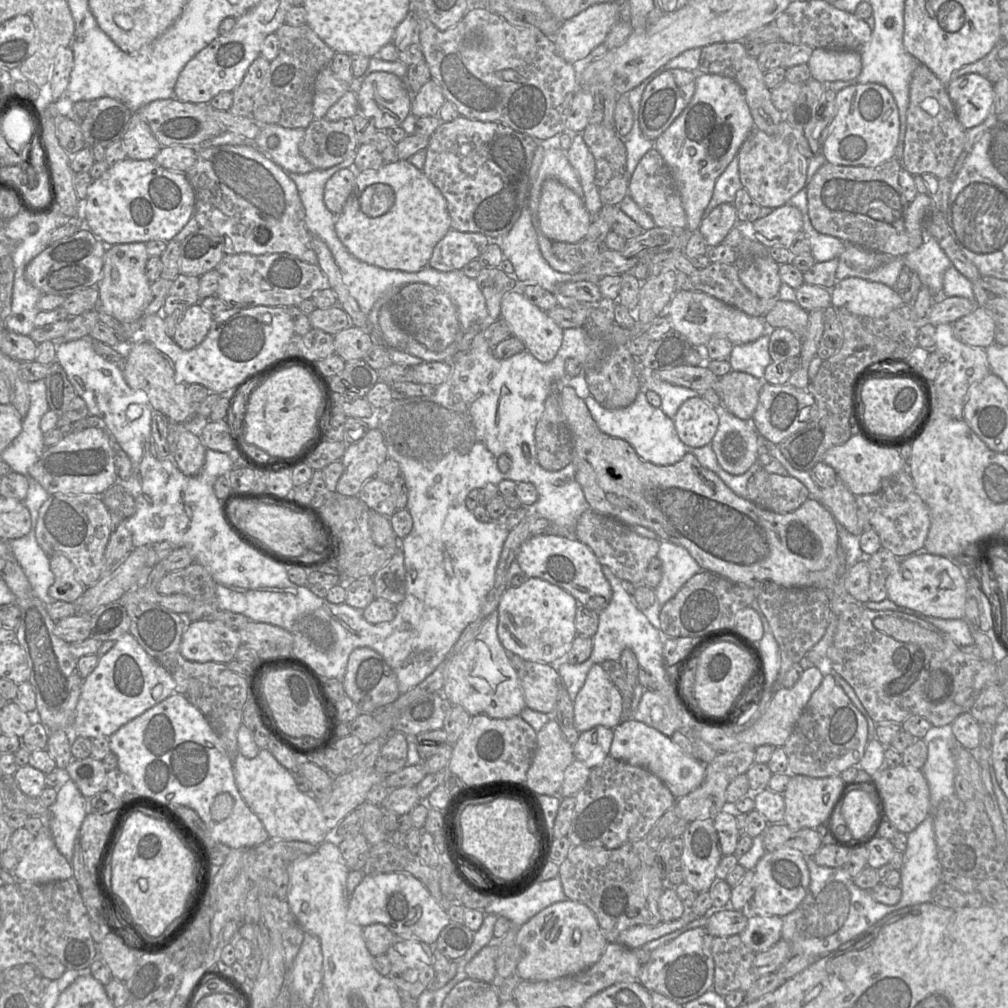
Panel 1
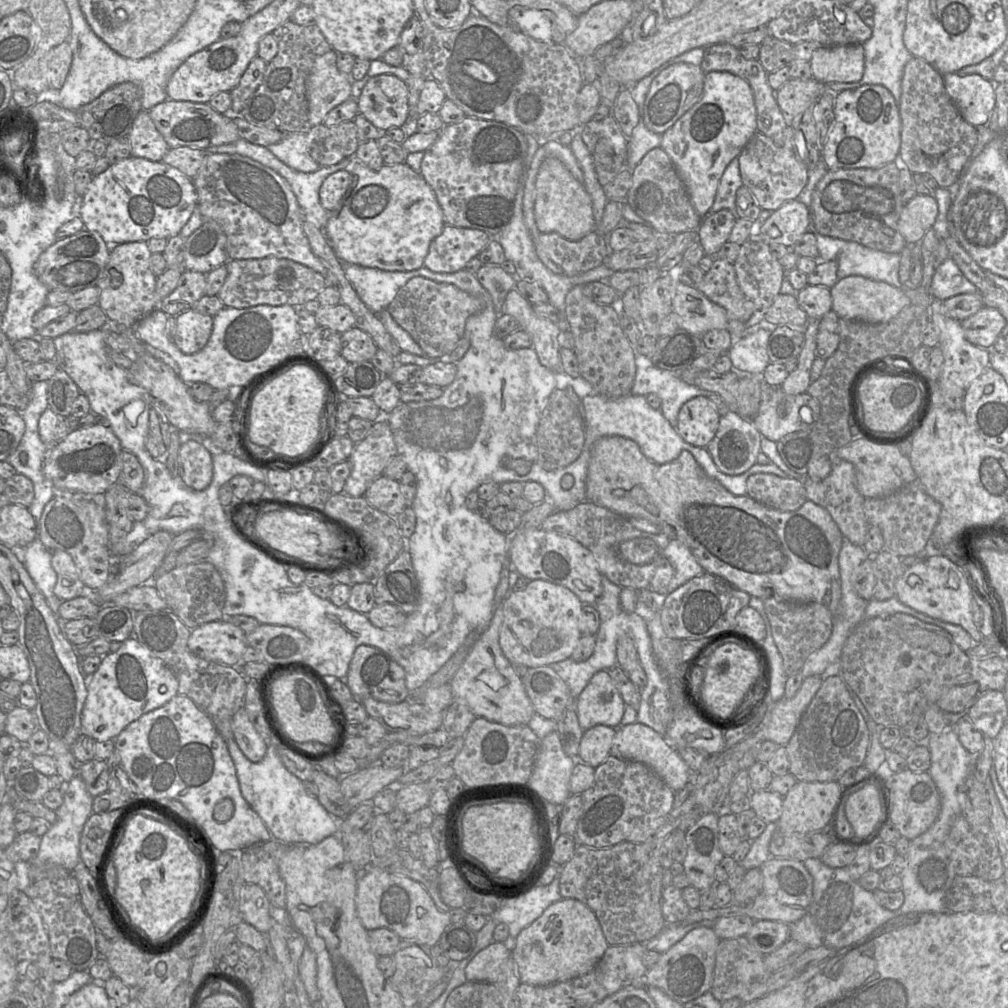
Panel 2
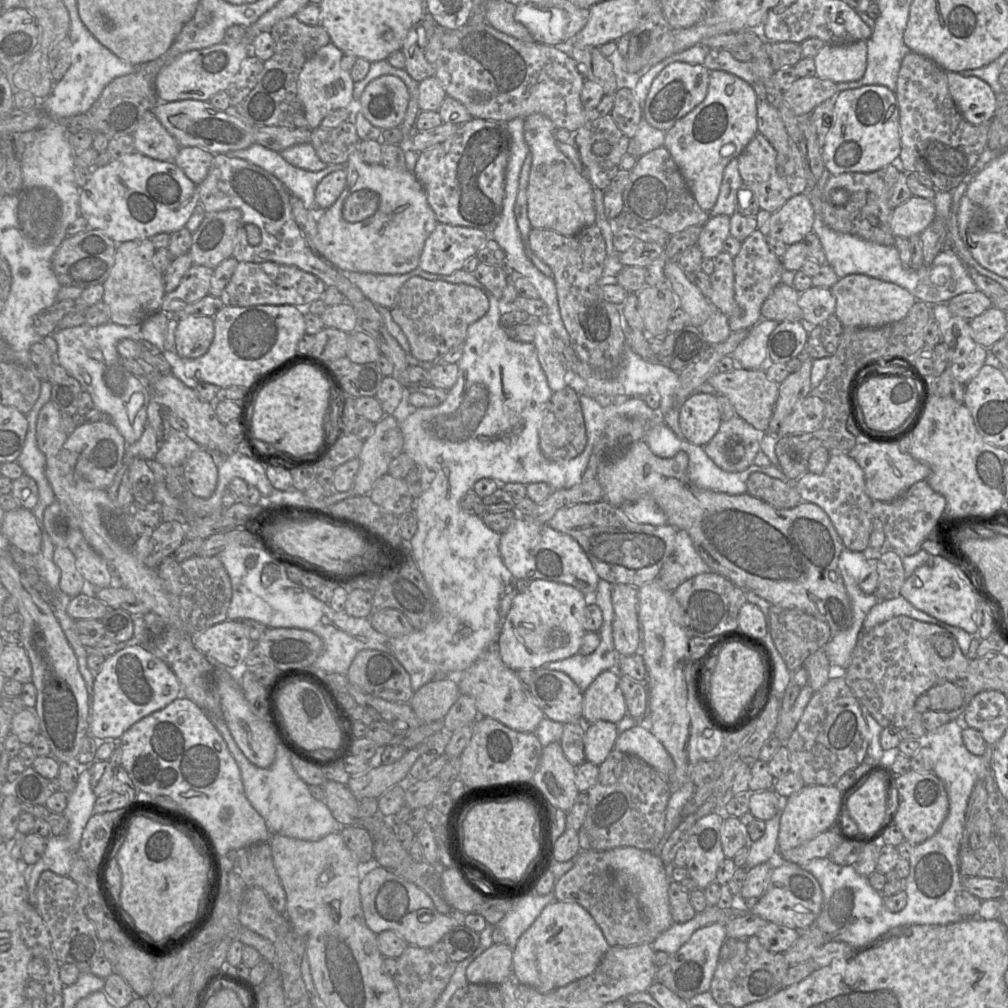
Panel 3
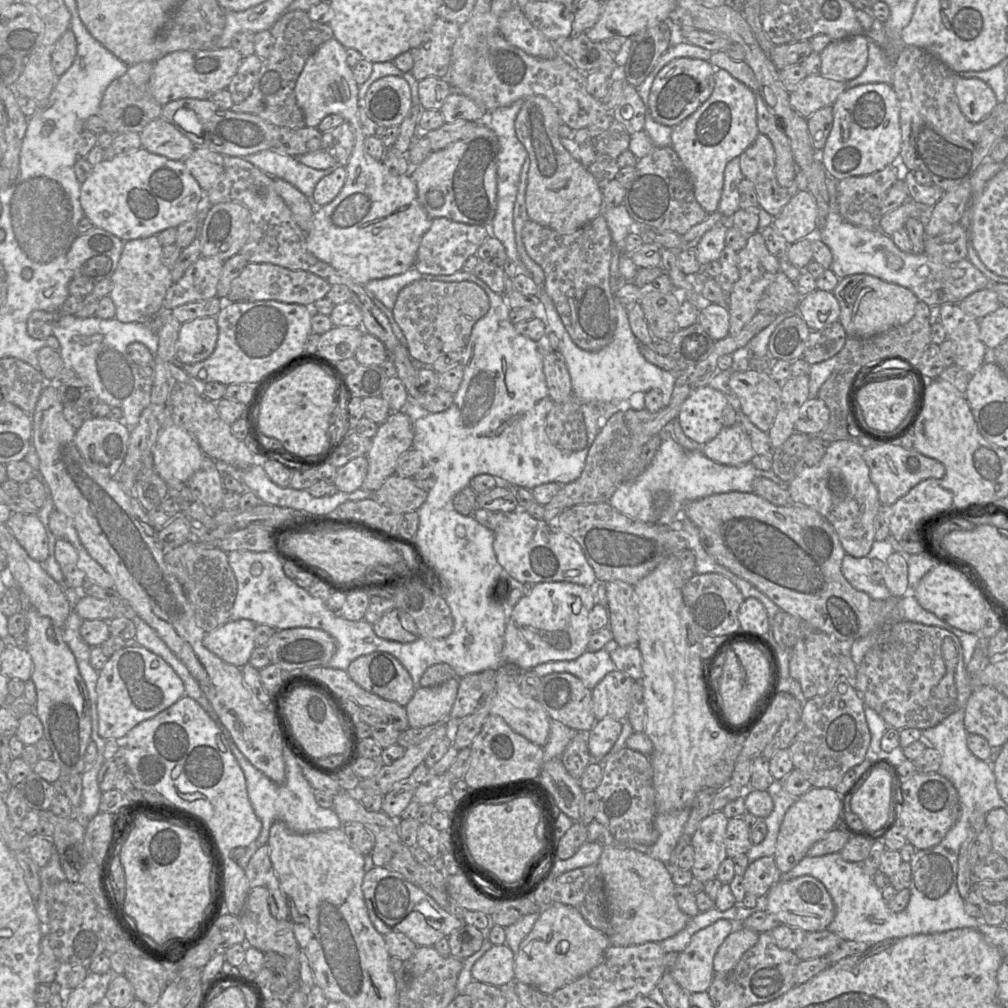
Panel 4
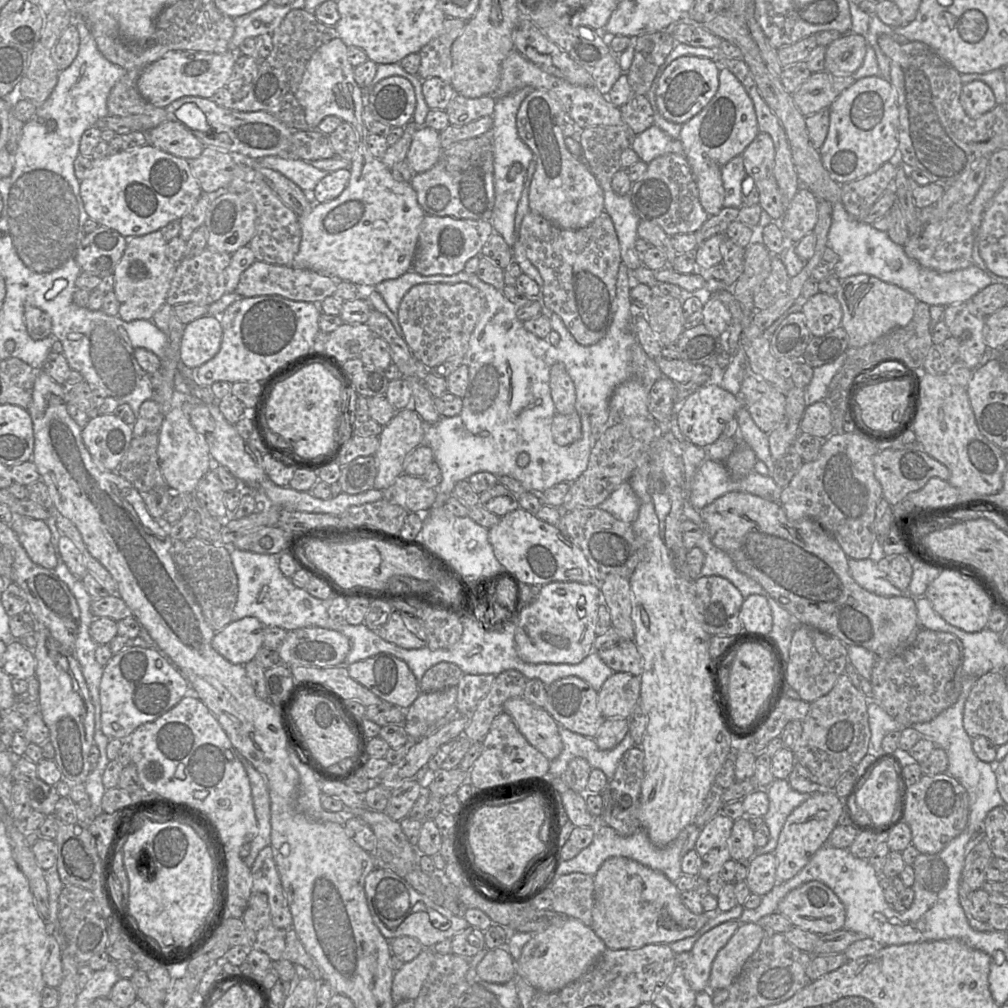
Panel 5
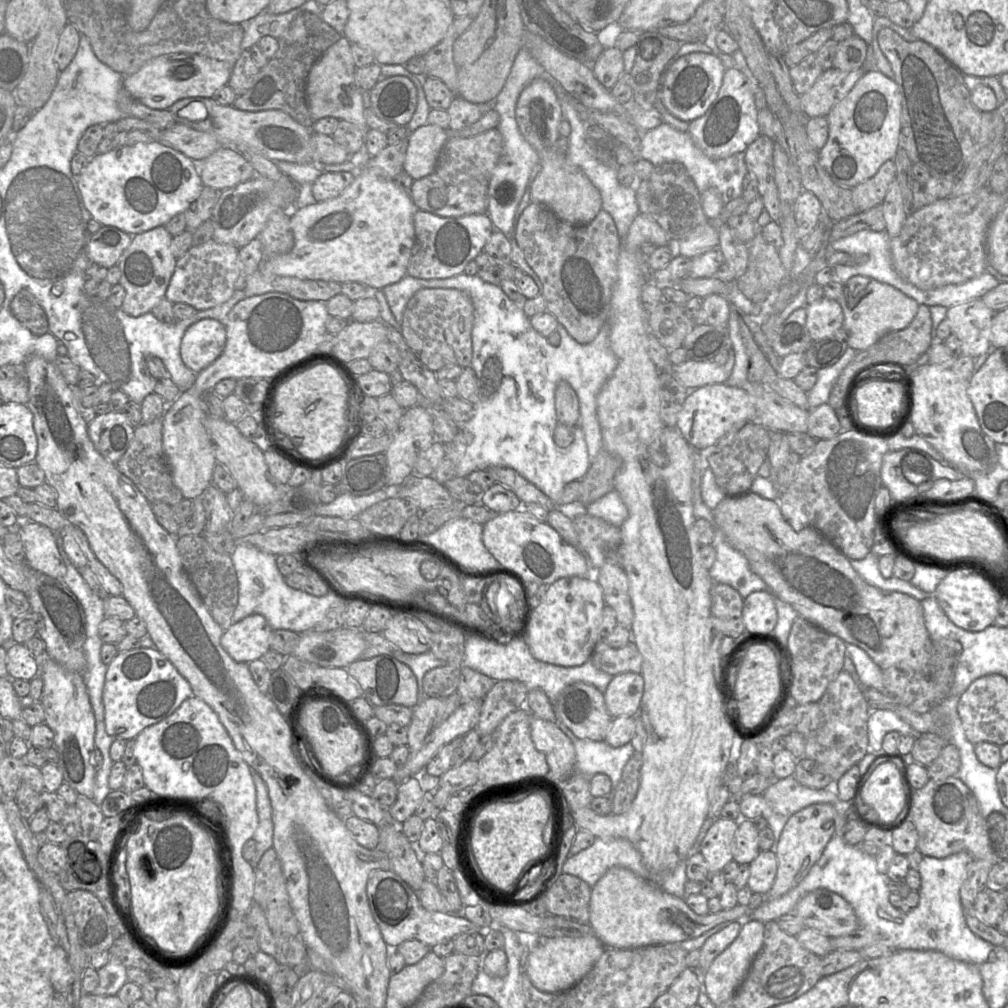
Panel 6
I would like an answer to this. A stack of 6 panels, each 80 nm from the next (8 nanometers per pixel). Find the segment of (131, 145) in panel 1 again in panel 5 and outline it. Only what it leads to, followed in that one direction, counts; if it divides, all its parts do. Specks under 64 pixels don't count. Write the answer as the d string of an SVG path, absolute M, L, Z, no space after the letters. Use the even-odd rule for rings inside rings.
M166 120L147 133L148 143L174 156L192 160L200 156L205 146L183 125Z

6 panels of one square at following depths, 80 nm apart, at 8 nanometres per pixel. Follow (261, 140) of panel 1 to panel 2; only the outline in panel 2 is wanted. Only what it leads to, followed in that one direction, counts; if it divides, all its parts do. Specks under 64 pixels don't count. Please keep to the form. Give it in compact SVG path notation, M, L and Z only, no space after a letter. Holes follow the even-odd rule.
M283 133L282 139L267 149L296 171L310 173L321 168L308 153L305 133Z

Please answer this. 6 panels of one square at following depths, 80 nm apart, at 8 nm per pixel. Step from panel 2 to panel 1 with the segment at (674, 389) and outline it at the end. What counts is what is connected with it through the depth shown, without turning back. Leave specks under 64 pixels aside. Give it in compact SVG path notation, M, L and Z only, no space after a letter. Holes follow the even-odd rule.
M643 377L641 390L652 390L661 398L662 411L673 420L679 407L689 398L700 396L700 392L662 381L656 377Z

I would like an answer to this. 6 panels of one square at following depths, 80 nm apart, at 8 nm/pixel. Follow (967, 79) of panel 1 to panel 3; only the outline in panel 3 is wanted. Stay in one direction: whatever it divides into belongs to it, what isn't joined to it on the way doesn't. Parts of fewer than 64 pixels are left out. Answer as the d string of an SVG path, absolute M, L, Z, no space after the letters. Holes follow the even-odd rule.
M947 72L949 92L962 116L971 124L991 121L998 108L998 95L984 80Z

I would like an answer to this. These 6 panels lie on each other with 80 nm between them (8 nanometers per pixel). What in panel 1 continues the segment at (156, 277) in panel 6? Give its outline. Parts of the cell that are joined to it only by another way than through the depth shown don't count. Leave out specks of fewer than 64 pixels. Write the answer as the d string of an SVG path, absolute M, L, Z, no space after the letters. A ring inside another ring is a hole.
M133 242L106 247L102 278L96 285L99 305L122 324L130 324L140 318L150 301L151 283L145 274L148 259L146 243Z

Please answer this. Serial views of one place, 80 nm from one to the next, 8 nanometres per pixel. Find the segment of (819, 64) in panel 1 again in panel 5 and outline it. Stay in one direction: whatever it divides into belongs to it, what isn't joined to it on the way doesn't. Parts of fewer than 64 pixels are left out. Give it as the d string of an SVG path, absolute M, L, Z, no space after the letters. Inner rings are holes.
M849 32L827 46L825 71L853 75L863 64L868 42L861 34Z

